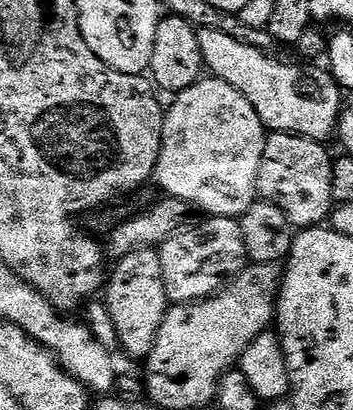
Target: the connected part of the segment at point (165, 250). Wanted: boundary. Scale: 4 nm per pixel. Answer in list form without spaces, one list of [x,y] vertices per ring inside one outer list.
[[[209,217],[201,221],[198,228],[161,242],[158,249],[162,260],[162,284],[166,284],[166,296],[172,304],[212,297],[241,274],[250,262],[246,240],[242,240],[242,228],[235,218]]]

